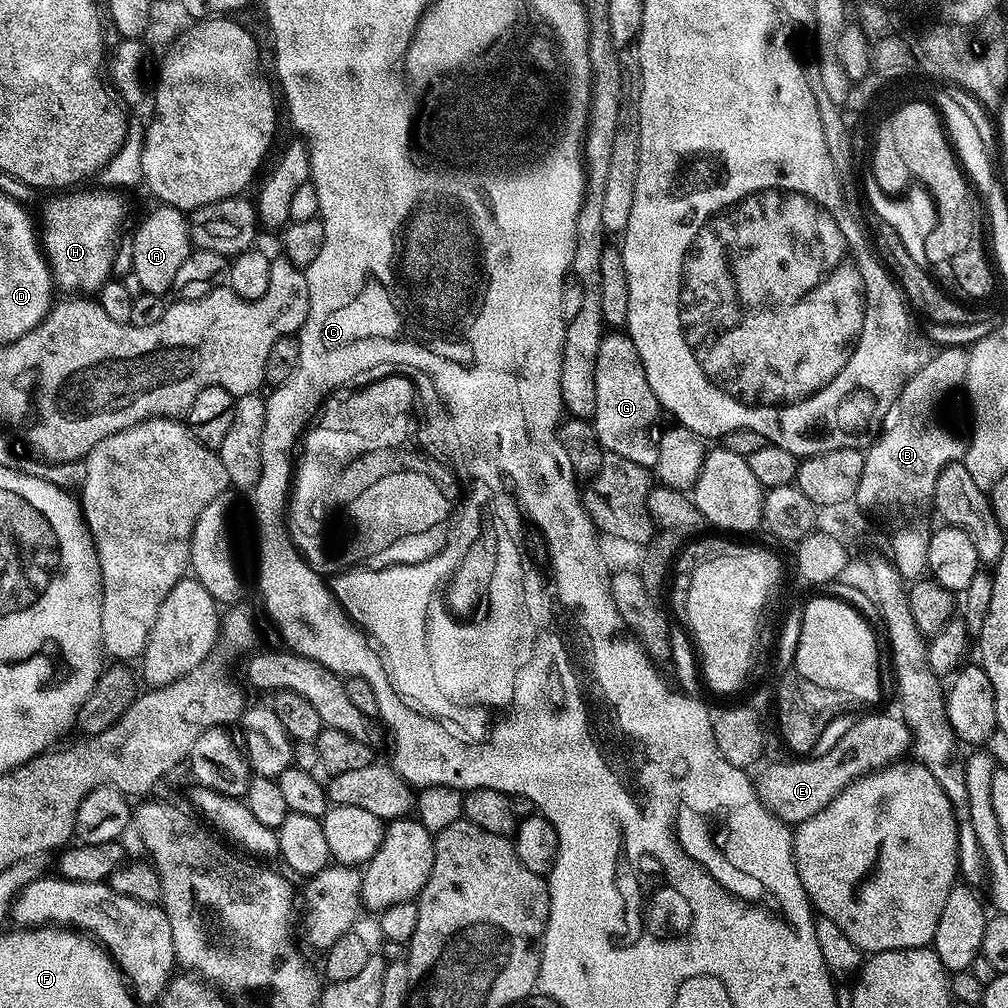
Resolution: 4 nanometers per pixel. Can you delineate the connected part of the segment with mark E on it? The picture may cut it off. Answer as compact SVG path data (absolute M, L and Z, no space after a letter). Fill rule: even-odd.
M893 714L893 716L864 716L861 720L858 718L852 720L850 730L846 730L846 734L842 734L842 739L838 742L838 746L834 746L834 750L826 750L826 754L821 756L813 755L811 758L796 758L793 764L772 764L764 773L759 777L755 777L754 783L756 786L756 793L760 799L760 805L766 810L770 810L770 814L774 814L783 824L789 826L795 826L800 824L806 818L810 818L814 814L818 814L818 810L822 810L827 804L838 795L838 793L845 788L846 785L851 784L853 780L859 780L861 776L866 776L870 772L876 772L879 768L883 768L887 765L897 763L901 759L900 756L903 752L909 751L912 742L912 733L908 730L908 725L904 723L903 719L899 715Z

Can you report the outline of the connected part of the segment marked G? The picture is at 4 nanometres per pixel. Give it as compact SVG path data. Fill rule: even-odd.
M620 330L609 331L598 346L598 362L594 370L594 386L598 390L594 427L600 446L605 452L622 454L630 462L652 470L658 462L658 450L653 437L648 437L647 428L656 420L661 411L659 402L646 382L646 370L638 358L634 342Z

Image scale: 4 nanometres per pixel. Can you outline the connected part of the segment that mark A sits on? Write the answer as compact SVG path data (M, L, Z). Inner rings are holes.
M157 203L153 212L144 216L144 221L136 228L132 236L132 276L140 283L140 292L149 292L167 297L172 290L174 274L182 262L194 250L192 239L188 234L186 216L179 208L172 208L168 204Z

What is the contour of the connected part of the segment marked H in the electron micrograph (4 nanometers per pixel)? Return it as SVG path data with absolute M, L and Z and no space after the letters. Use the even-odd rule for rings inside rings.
M68 190L63 194L56 194L53 200L48 200L44 204L44 234L42 230L42 249L47 257L48 269L57 289L65 288L68 294L96 294L99 293L102 285L108 283L112 272L112 259L115 258L116 252L111 248L111 244L115 242L116 235L120 232L120 227L124 224L124 204L115 196L117 194L112 190L104 190L106 192L80 192L84 190Z

